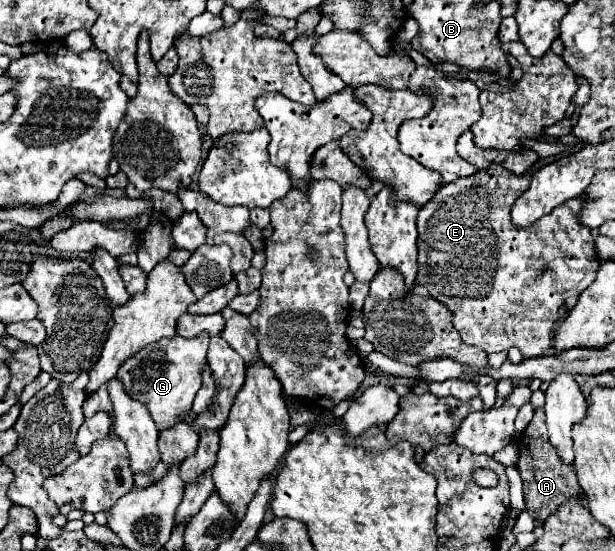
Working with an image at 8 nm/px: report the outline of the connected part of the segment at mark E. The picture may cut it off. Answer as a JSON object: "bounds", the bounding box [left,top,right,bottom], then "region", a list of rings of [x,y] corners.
{"bounds":[417,163,599,357],"region":[[[493,163],[489,169],[481,169],[475,175],[469,177],[461,177],[453,183],[443,185],[433,199],[421,207],[419,211],[419,273],[417,273],[417,283],[427,287],[427,291],[431,293],[431,297],[439,299],[441,303],[445,303],[451,311],[453,311],[453,325],[455,329],[461,333],[463,343],[467,345],[475,345],[481,347],[485,353],[497,353],[497,351],[507,351],[511,347],[517,347],[525,357],[541,357],[549,347],[551,347],[551,333],[555,327],[555,321],[559,321],[559,307],[565,303],[567,297],[577,297],[583,289],[587,289],[597,275],[599,269],[599,261],[597,261],[597,251],[595,251],[595,241],[591,235],[591,229],[587,225],[581,223],[581,205],[587,203],[585,197],[577,197],[577,199],[569,199],[567,203],[559,205],[551,215],[543,217],[541,221],[535,221],[533,225],[519,229],[513,225],[511,221],[511,207],[515,203],[515,199],[529,187],[531,183],[531,173],[523,173],[523,175],[513,175],[502,165]]]}

